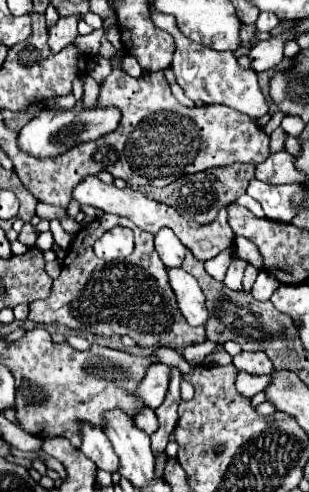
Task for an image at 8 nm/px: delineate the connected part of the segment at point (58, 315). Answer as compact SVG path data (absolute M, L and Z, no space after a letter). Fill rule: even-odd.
M104 214L88 226L84 226L72 240L66 258L62 260L62 274L52 282L50 296L30 304L28 320L36 324L62 324L72 330L92 334L128 334L138 346L174 346L182 350L190 344L202 344L206 340L204 328L188 326L186 318L178 310L176 294L168 282L168 270L160 262L154 248L154 234L138 230L128 218ZM114 226L126 226L134 232L136 248L122 262L104 262L96 258L92 244L104 232Z

